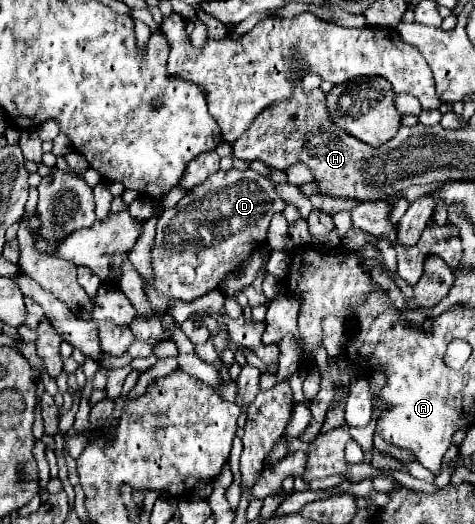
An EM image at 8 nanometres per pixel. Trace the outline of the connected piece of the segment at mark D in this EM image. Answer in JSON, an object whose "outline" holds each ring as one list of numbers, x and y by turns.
{"outline":[[231,168,229,172,215,172,209,176,203,184,189,190,173,208,167,208,157,222,157,236,151,252,153,262,153,284,145,286,145,292,151,300,151,306,155,310,165,312,167,302,173,298,179,298,183,302,191,302,205,292,219,288,219,284,235,272,243,262,249,260,249,256,259,250,267,242,267,230,269,222,275,214,281,214,285,210,287,202,277,194,275,184,261,174,255,174,253,170,241,172,237,168]]}

